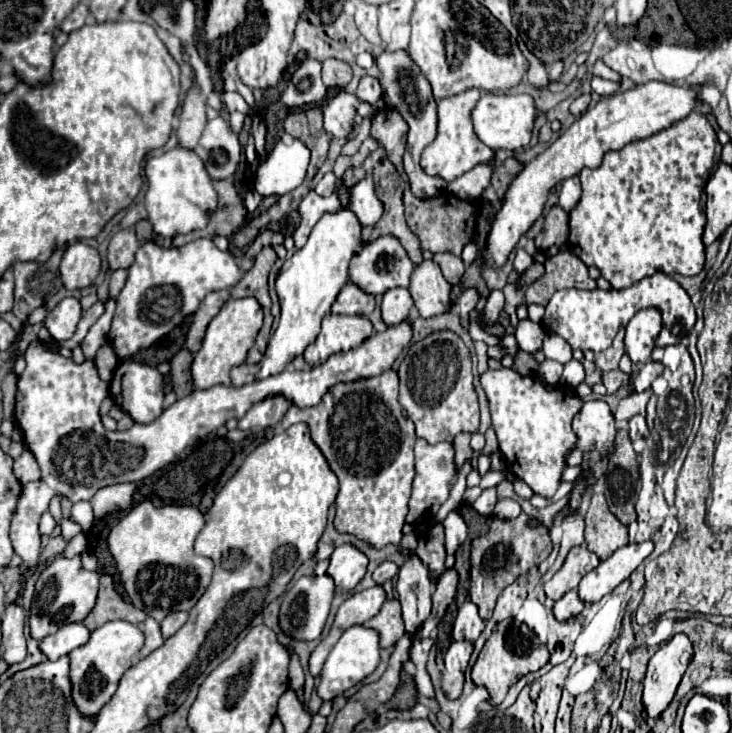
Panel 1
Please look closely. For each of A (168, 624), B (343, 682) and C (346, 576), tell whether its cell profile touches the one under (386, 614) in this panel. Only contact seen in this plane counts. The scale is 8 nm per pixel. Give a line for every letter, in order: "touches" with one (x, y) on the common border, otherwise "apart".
A: apart
B: touches (376, 632)
C: apart

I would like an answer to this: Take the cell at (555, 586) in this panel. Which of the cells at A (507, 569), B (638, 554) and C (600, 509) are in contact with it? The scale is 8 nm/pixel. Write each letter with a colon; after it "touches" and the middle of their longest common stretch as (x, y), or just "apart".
A: apart
B: touches (587, 573)
C: touches (592, 552)

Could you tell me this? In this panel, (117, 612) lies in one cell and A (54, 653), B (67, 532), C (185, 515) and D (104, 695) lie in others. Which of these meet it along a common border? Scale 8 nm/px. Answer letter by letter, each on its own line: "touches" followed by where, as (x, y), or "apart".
A: touches (86, 626)
B: apart
C: touches (138, 608)
D: touches (113, 620)

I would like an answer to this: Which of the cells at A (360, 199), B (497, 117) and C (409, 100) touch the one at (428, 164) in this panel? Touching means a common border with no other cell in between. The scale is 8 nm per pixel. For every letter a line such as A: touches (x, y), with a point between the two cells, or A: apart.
A: apart
B: touches (473, 128)
C: touches (427, 145)

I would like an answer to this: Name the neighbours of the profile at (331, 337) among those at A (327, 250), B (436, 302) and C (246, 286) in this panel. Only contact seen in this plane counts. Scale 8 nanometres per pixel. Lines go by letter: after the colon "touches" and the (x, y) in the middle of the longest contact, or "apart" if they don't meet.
A: touches (317, 334)
B: apart
C: apart

